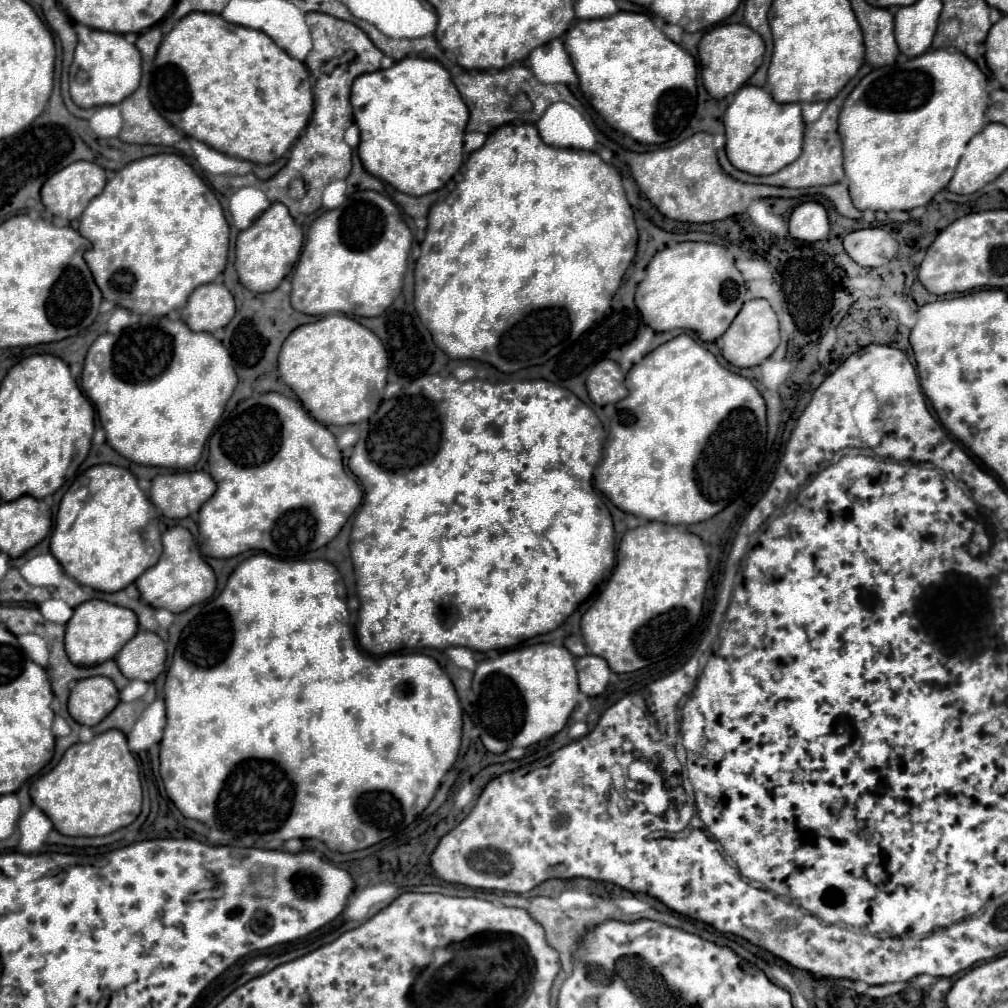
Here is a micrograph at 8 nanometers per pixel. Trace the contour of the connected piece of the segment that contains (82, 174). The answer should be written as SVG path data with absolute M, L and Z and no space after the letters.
M83 160L69 164L67 168L59 170L55 176L51 176L51 180L47 180L47 184L43 184L43 188L41 188L40 196L46 209L46 216L59 216L65 220L79 218L81 212L85 210L85 206L89 204L89 200L99 196L105 182L107 182L105 170L99 164L83 162Z

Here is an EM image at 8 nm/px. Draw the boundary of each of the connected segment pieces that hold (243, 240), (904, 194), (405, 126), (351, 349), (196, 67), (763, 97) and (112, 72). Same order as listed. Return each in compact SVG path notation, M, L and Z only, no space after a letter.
M273 202L247 230L237 236L235 270L241 284L251 292L271 292L295 266L303 246L303 230L291 218L287 206Z
M947 48L927 50L917 58L871 70L847 96L839 116L843 168L853 206L861 212L913 210L929 204L939 190L947 188L969 140L985 126L985 110L989 106L985 82L985 74L971 58Z
M416 55L395 62L387 70L363 74L353 82L351 104L355 124L359 126L359 158L363 168L391 184L393 188L409 194L423 196L443 188L463 162L463 136L469 120L469 110L463 104L449 72L435 60Z
M329 314L295 328L279 352L281 380L297 394L315 420L335 426L357 424L377 412L387 384L387 364L383 342L345 314Z
M191 12L163 38L153 68L155 108L187 136L207 146L255 164L271 164L281 158L305 130L311 110L311 76L307 66L283 52L265 32L229 24L219 14Z
M743 86L723 116L727 136L727 156L737 170L753 176L775 174L789 166L801 154L803 144L803 116L799 104L777 104L769 92L759 86Z
M91 32L93 48L87 48L83 42L77 44L75 60L69 68L69 86L71 86L71 98L81 108L93 108L103 104L119 104L135 88L139 86L141 78L141 54L135 48L135 44L129 44L121 34L113 32Z

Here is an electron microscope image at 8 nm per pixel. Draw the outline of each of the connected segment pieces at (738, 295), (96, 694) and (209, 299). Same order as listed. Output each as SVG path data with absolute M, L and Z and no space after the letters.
M681 242L659 250L635 292L635 304L643 322L655 332L685 328L697 332L703 342L715 342L731 326L747 298L745 280L729 252L709 242Z
M105 676L79 680L69 696L69 714L85 726L99 724L119 702L115 684Z
M209 282L189 296L183 308L183 322L193 332L215 332L231 322L235 316L235 300L221 282Z

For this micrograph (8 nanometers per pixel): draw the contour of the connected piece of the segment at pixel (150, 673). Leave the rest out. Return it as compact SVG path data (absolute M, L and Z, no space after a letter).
M139 632L117 654L115 662L125 678L153 682L165 670L165 642L155 632Z

